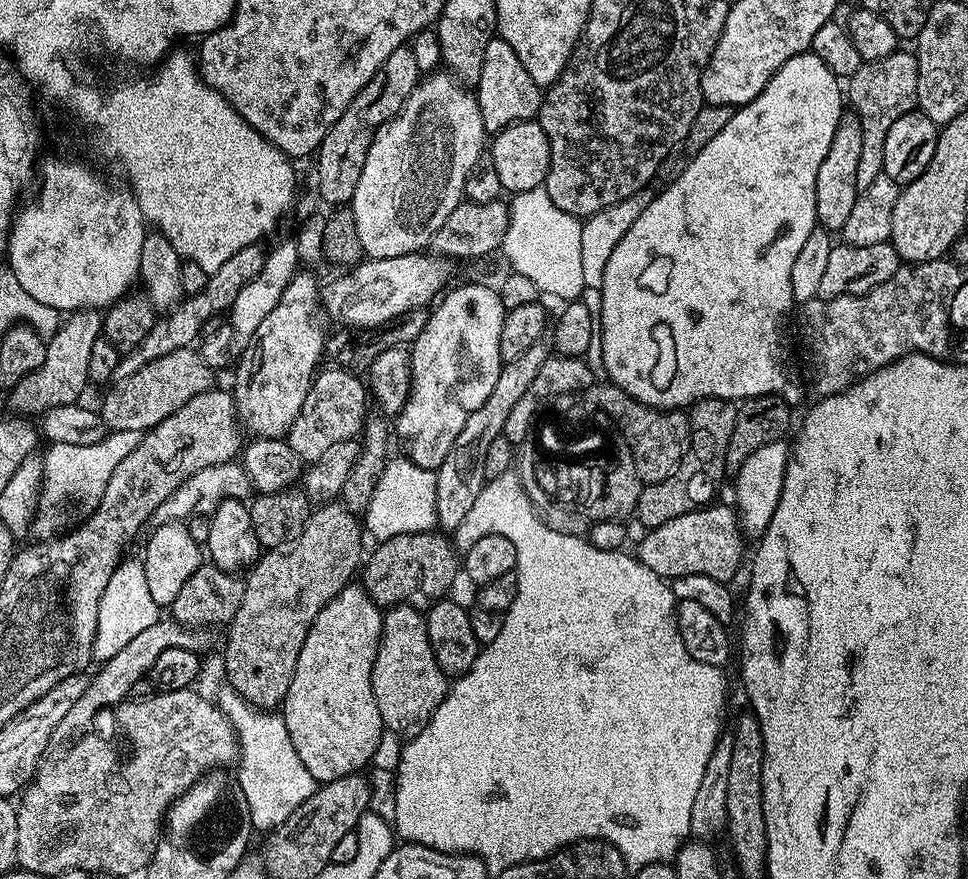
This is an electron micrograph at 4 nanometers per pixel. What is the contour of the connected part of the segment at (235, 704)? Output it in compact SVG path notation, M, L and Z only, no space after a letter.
M224 686L221 690L218 707L236 731L240 768L238 787L248 803L252 825L257 831L273 831L294 810L298 810L298 806L302 806L310 794L316 792L318 781L310 770L306 770L302 758L298 758L294 742L290 742L290 730L286 730L286 722L279 711L255 708L230 686Z

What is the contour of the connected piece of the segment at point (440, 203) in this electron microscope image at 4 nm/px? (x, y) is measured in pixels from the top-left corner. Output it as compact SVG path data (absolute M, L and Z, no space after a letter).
M437 70L425 75L410 98L406 98L398 115L376 130L366 154L366 166L362 166L362 178L358 178L358 187L354 190L350 207L365 257L373 260L398 258L427 249L442 222L446 222L464 200L466 174L485 152L482 110L475 95L447 71Z

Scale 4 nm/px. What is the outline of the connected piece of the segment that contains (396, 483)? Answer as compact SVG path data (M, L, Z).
M407 458L389 459L374 488L374 498L362 514L362 528L373 541L398 538L398 534L431 532L436 523L436 473Z

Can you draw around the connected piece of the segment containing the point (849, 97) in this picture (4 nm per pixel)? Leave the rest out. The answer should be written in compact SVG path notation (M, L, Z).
M897 50L886 58L861 63L856 73L846 80L846 100L851 111L862 122L862 155L858 158L858 186L870 186L884 170L886 134L902 114L917 107L918 62L911 51Z

